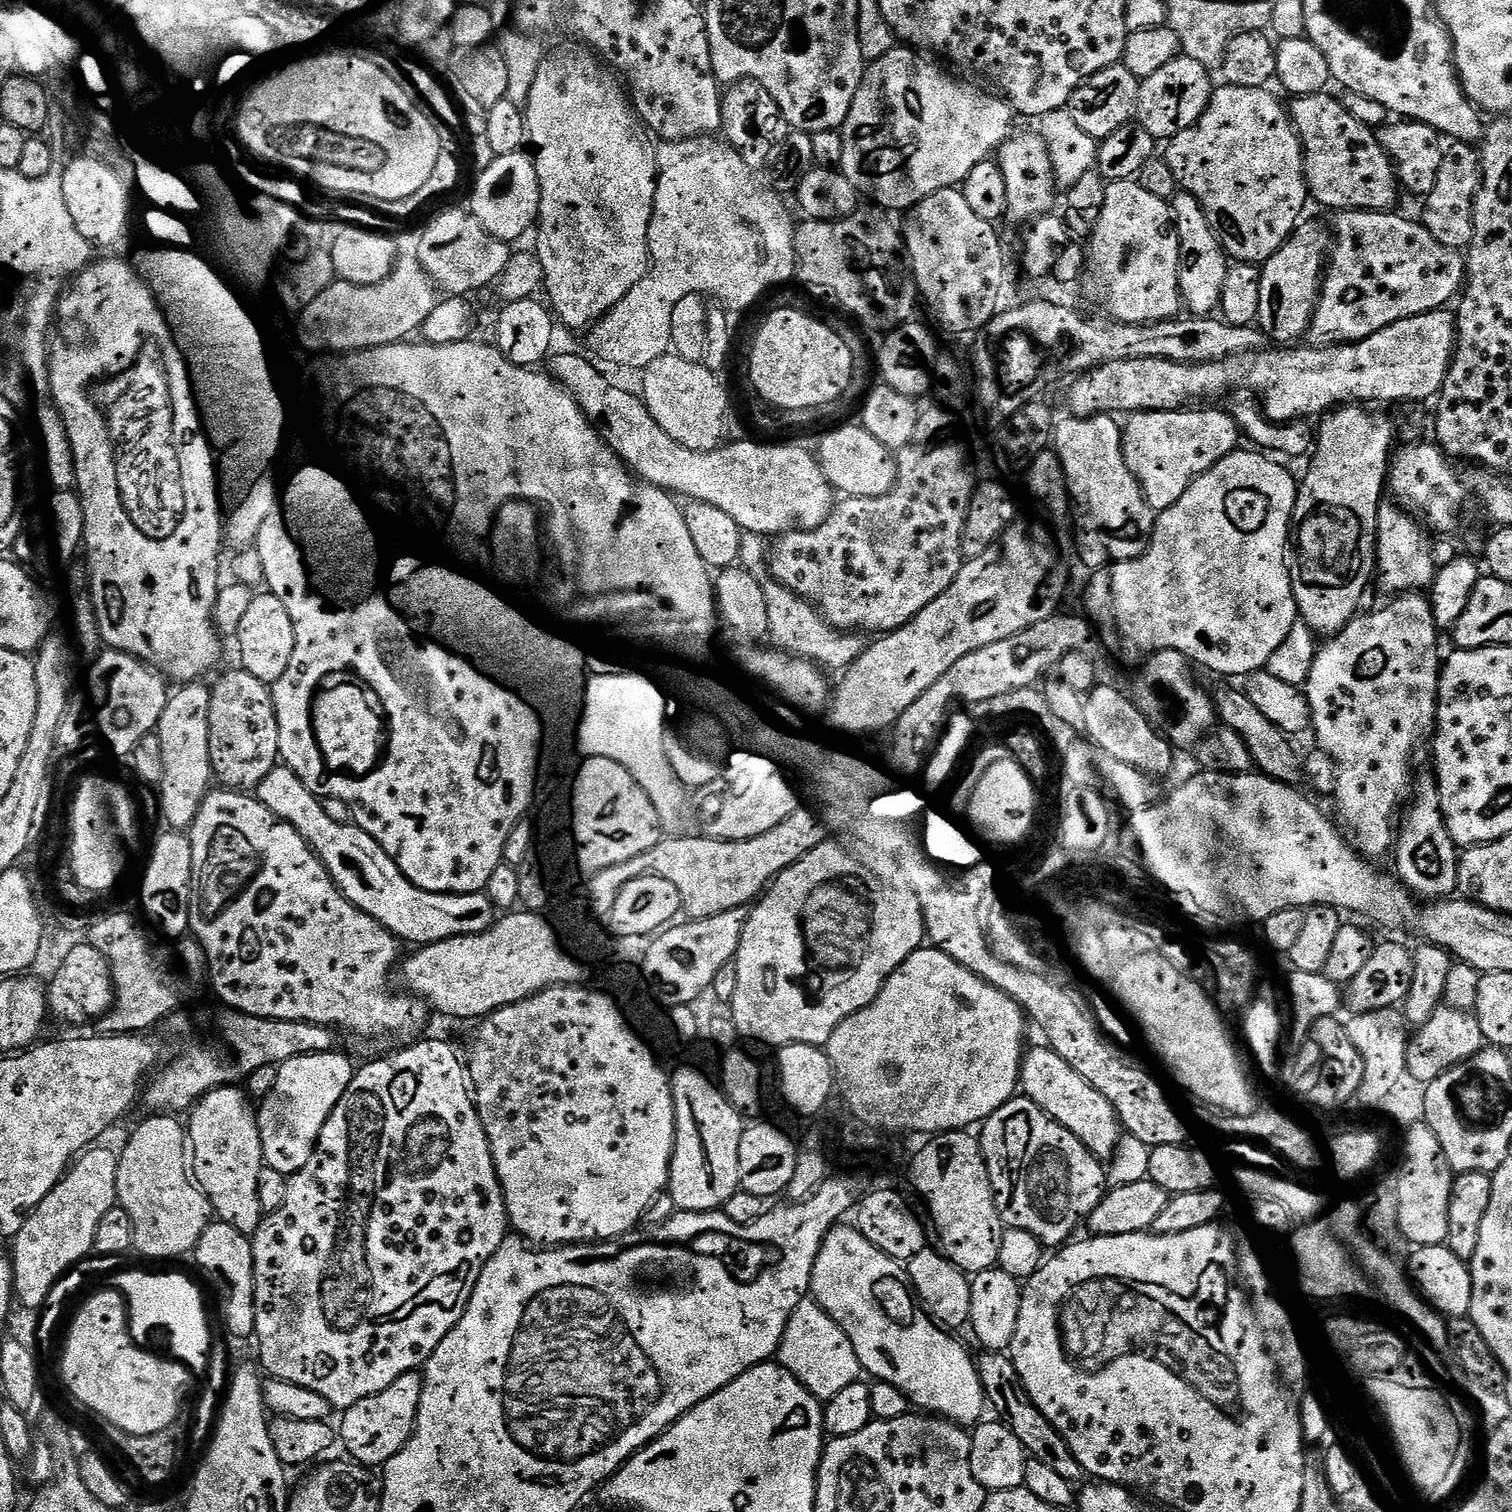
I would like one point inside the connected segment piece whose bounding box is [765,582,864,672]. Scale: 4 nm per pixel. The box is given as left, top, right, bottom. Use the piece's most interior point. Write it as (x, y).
(794, 627)

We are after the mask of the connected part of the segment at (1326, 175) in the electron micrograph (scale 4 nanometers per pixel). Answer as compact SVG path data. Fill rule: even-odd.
M1327 91L1309 96L1297 96L1290 104L1290 110L1300 129L1306 147L1306 171L1308 187L1313 201L1325 204L1335 210L1363 210L1366 212L1386 212L1397 207L1396 199L1402 192L1402 180L1398 168L1381 137L1360 122L1344 105L1343 99L1328 96Z

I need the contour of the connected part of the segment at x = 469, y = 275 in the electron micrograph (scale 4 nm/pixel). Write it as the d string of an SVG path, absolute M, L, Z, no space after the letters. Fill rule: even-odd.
M471 211L444 212L436 216L428 224L428 229L420 236L420 264L428 271L428 277L441 293L449 297L471 297L471 292L484 288L487 284L495 285L506 270L508 259L514 255L513 249L505 241L494 238L477 222Z

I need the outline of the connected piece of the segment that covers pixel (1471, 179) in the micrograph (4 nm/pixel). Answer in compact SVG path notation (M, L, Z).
M1453 143L1444 153L1444 161L1436 175L1436 186L1426 197L1428 213L1422 216L1423 223L1447 248L1464 250L1471 245L1476 233L1476 195L1480 193L1482 181L1484 166L1481 153L1471 144Z

